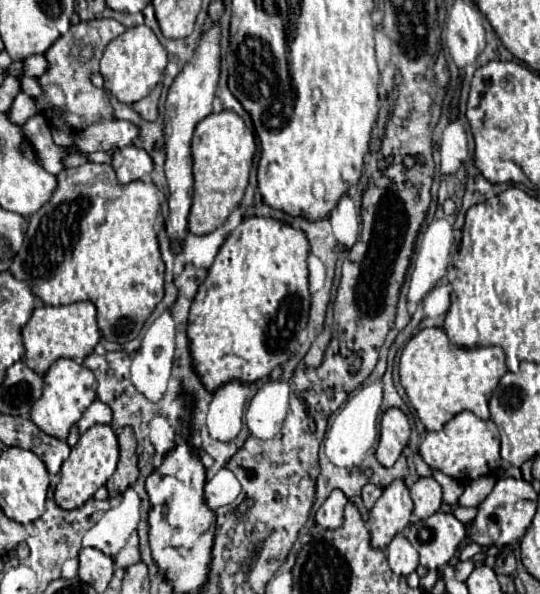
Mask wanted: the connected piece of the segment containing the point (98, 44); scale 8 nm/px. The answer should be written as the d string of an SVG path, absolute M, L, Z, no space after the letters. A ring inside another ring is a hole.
M95 18L89 22L79 22L69 28L65 36L61 36L49 50L47 50L47 62L49 70L39 78L39 84L43 88L43 98L35 100L37 110L45 112L51 106L57 106L63 112L63 120L75 130L83 130L89 124L113 118L113 110L105 98L105 92L101 88L95 88L91 84L91 62L101 60L103 48L117 36L121 36L127 28L113 20L113 18Z

